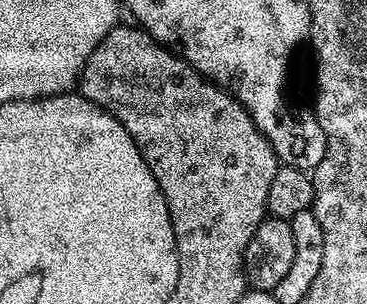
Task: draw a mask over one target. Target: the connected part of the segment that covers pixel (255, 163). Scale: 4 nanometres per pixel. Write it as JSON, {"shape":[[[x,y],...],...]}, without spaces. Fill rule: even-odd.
{"shape":[[[120,24],[116,28],[112,28],[112,32],[108,32],[108,36],[104,36],[104,40],[100,40],[100,44],[92,52],[92,56],[88,56],[88,60],[82,69],[80,93],[89,102],[93,102],[100,109],[110,113],[113,118],[120,120],[120,124],[124,124],[128,136],[132,136],[132,140],[140,148],[140,152],[144,156],[152,176],[156,176],[156,184],[160,184],[160,192],[168,204],[168,216],[172,220],[172,232],[176,236],[178,270],[184,270],[184,274],[190,274],[190,276],[192,274],[200,274],[206,280],[208,278],[210,280],[220,280],[220,282],[222,280],[224,282],[232,280],[230,276],[236,272],[236,268],[244,268],[248,240],[252,240],[256,228],[262,223],[262,219],[267,217],[266,200],[268,198],[268,187],[276,177],[276,172],[280,165],[276,152],[269,140],[260,132],[260,128],[256,128],[252,116],[242,107],[235,95],[231,94],[229,90],[222,89],[218,83],[211,82],[194,66],[189,66],[179,54],[166,49],[161,42],[156,41],[145,30],[134,24],[126,25]]]}

